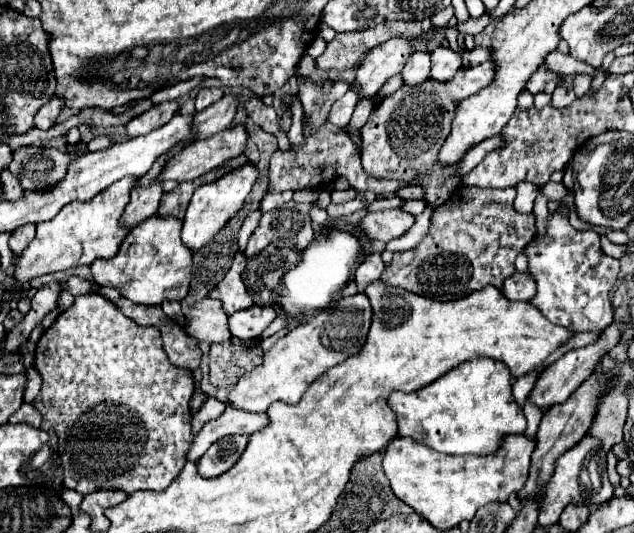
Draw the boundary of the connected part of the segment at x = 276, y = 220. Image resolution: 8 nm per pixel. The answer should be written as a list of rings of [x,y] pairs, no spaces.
[[[286,202],[280,208],[274,208],[266,214],[262,214],[262,220],[254,234],[248,240],[246,256],[252,258],[260,254],[268,244],[274,244],[278,248],[298,248],[304,250],[314,240],[310,210],[314,204],[302,204],[302,202]]]

